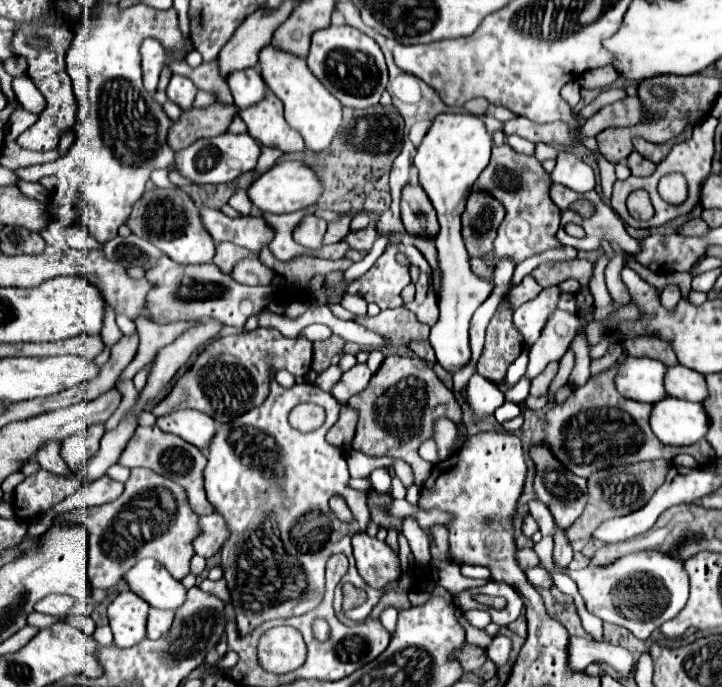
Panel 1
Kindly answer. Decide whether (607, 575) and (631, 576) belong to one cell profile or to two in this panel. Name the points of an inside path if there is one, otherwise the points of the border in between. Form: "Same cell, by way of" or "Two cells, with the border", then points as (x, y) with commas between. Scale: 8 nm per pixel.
Same cell, by way of (619, 573)

